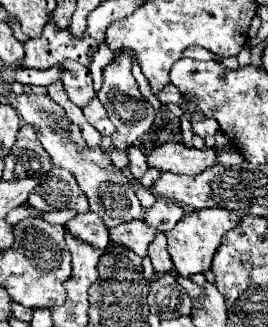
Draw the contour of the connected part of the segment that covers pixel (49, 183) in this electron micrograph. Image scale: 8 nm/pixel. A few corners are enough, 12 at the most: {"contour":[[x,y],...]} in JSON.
{"contour":[[52,168],[28,202],[40,210],[90,212],[74,176]]}

